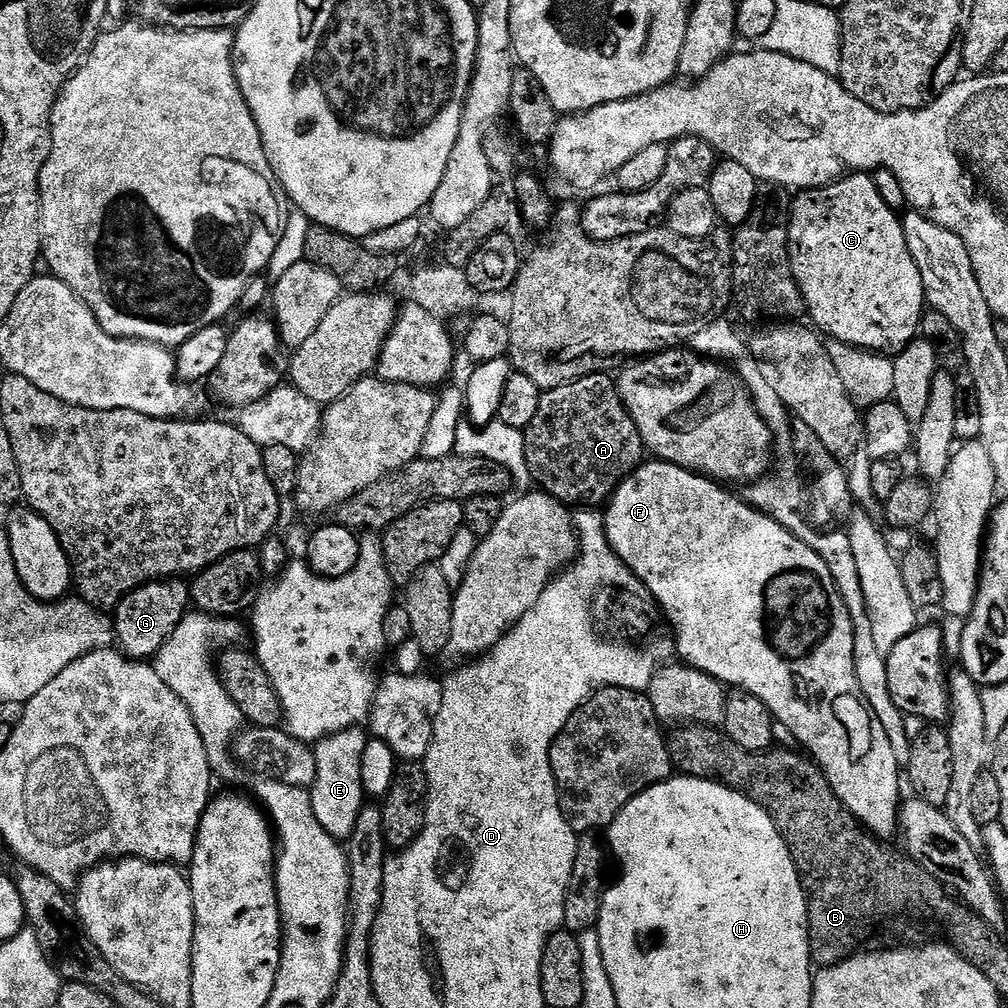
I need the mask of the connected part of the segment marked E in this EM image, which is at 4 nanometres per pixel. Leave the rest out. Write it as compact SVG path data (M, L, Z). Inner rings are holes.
M357 726L342 730L338 734L330 734L326 738L317 740L314 745L316 777L310 789L310 795L312 795L310 807L314 810L314 818L318 818L322 830L326 830L326 834L330 834L341 842L347 841L354 830L354 822L358 820L360 809L366 803L366 793L362 786L362 754L366 750L369 739L369 733L363 727Z

